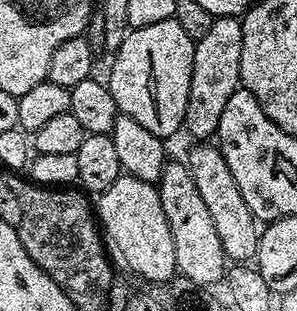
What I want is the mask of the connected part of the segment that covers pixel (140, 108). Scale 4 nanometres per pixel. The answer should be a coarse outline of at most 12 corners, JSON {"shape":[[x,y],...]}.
{"shape":[[173,17],[133,27],[106,82],[119,114],[184,126],[195,42]]}

